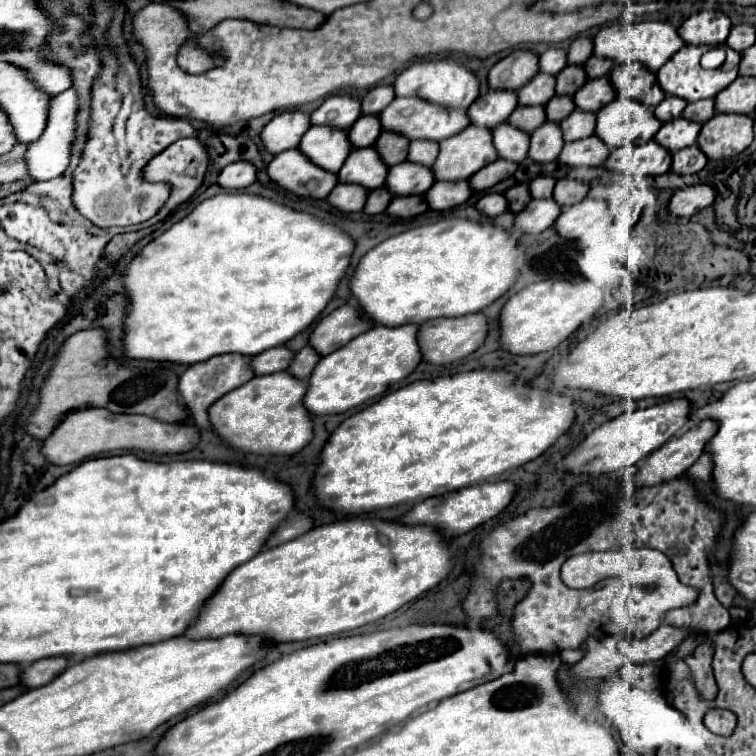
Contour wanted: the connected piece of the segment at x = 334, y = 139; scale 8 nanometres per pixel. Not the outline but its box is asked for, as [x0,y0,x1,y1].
[298,126,352,174]

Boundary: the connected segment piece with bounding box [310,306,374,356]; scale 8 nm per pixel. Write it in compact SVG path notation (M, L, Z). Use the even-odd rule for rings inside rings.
M342 306L316 324L310 334L310 346L316 350L318 356L328 356L372 326L374 324L362 318L354 306Z

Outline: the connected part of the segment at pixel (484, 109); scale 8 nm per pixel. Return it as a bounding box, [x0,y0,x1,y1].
[466,90,518,130]

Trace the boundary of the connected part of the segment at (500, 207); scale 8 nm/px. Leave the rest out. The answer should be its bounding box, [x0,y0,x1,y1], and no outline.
[476,192,508,218]

